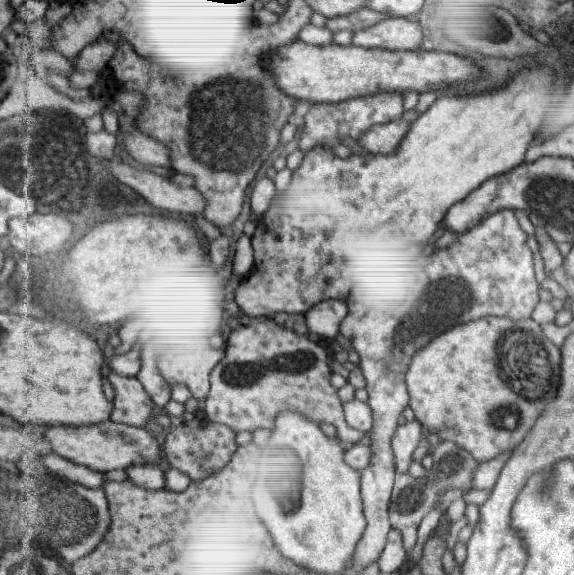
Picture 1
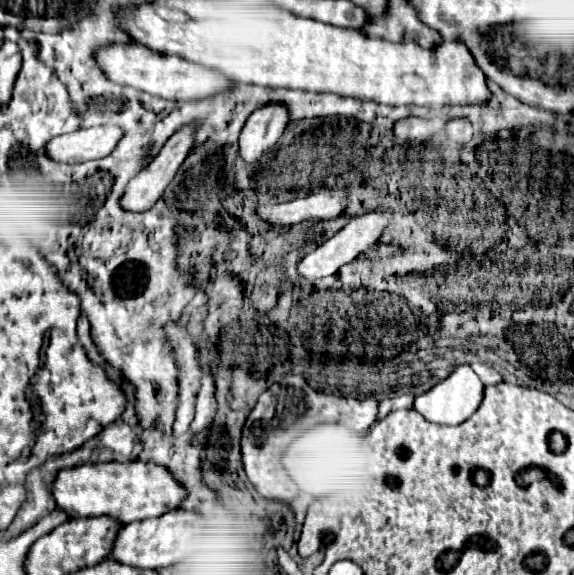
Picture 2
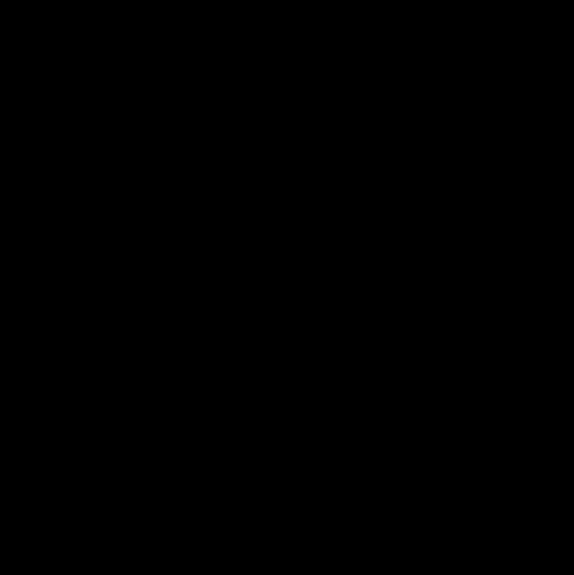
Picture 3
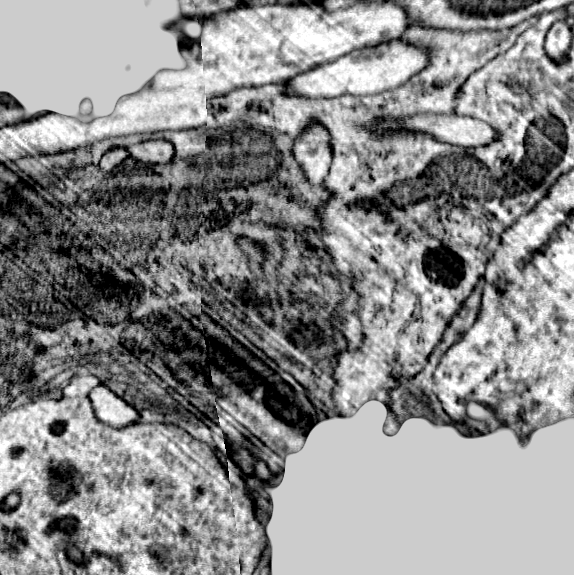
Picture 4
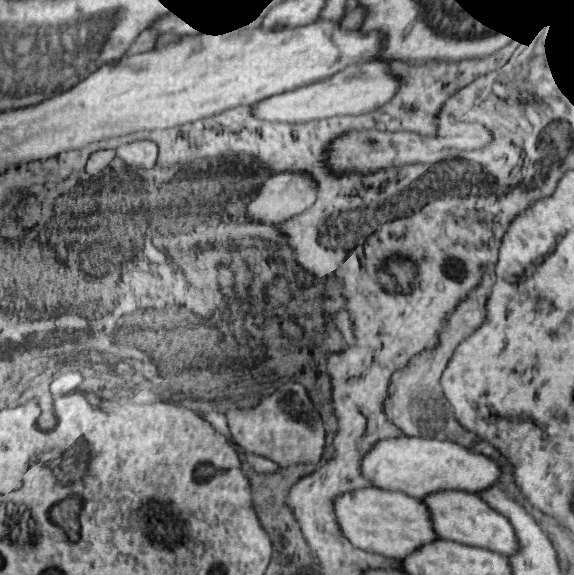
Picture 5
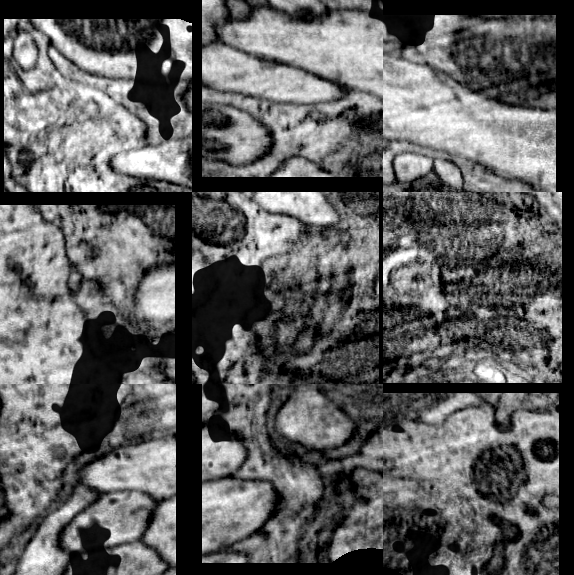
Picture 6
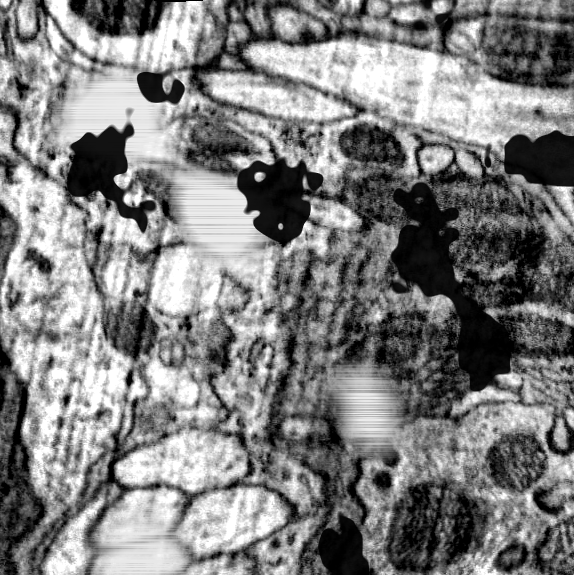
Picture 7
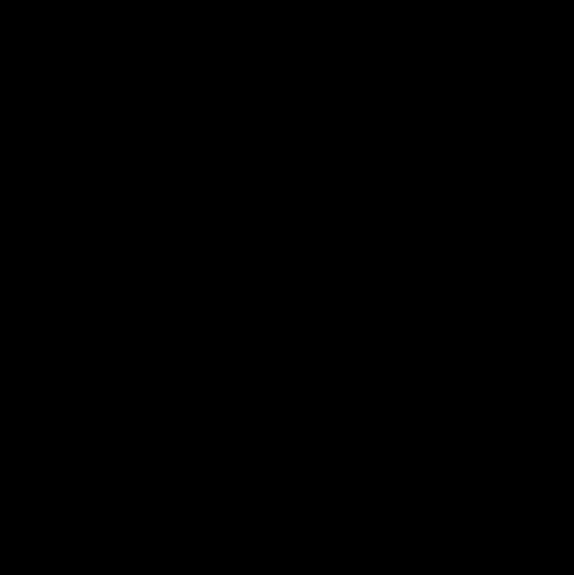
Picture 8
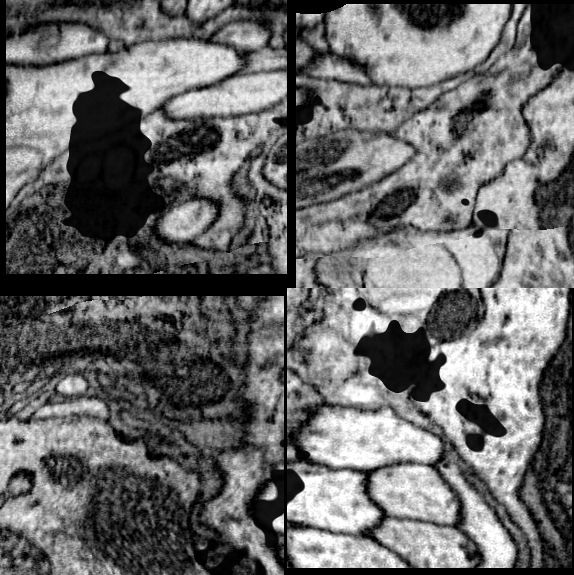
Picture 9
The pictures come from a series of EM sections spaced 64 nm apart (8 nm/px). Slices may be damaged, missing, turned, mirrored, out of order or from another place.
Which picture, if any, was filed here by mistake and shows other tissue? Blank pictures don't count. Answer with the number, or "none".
1

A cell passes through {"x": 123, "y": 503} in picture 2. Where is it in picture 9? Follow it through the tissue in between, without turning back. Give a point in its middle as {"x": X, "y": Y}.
{"x": 342, "y": 438}

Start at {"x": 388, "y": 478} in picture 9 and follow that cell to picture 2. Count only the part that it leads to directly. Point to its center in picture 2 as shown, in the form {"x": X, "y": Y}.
{"x": 76, "y": 545}

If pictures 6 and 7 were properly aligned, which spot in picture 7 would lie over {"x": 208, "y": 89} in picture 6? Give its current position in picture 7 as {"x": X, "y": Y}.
{"x": 198, "y": 104}

